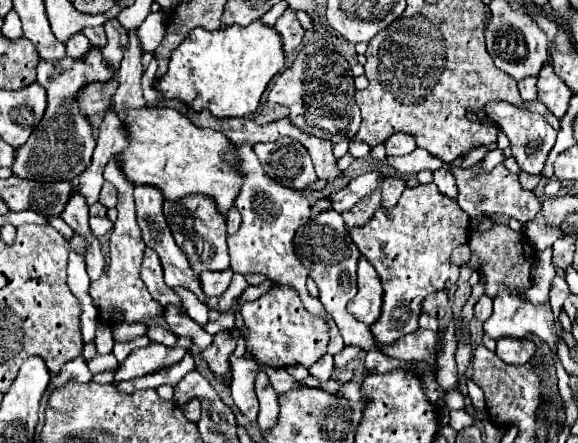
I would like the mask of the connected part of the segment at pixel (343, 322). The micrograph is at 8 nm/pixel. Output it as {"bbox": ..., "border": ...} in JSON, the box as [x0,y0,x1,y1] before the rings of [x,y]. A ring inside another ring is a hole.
{"bbox":[294,209,374,351],"border":[[[328,209],[318,213],[318,217],[310,219],[308,223],[298,227],[298,233],[294,237],[294,251],[300,257],[302,265],[308,267],[310,277],[316,281],[318,289],[320,289],[320,301],[326,307],[326,311],[332,315],[332,319],[336,321],[340,335],[344,337],[346,345],[358,345],[366,351],[374,349],[374,339],[370,337],[370,329],[368,325],[356,321],[348,311],[346,305],[348,301],[354,297],[356,293],[356,267],[358,267],[358,247],[354,245],[354,241],[350,241],[350,235],[344,227],[342,215]]]}

